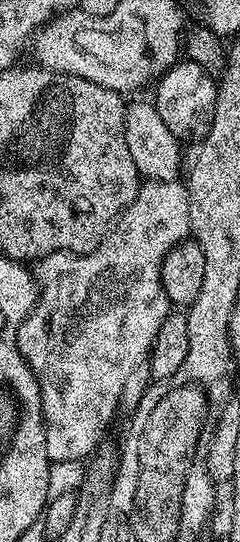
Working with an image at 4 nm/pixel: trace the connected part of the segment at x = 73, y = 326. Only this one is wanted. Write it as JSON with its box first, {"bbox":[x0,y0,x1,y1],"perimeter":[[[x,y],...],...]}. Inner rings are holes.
{"bbox":[17,180,191,463],"perimeter":[[[170,180],[168,182],[146,181],[137,191],[135,200],[122,212],[120,218],[113,223],[109,235],[90,254],[71,254],[67,250],[60,250],[40,259],[35,266],[35,277],[39,287],[37,305],[27,316],[17,333],[17,347],[23,360],[33,370],[37,383],[41,385],[41,407],[45,417],[45,435],[47,436],[47,454],[50,463],[63,460],[85,460],[102,445],[105,433],[113,422],[113,413],[121,406],[123,384],[127,384],[127,376],[135,372],[148,359],[153,348],[155,336],[159,336],[159,328],[163,328],[163,320],[171,313],[171,303],[167,300],[167,292],[163,292],[161,269],[163,260],[174,248],[186,241],[191,234],[191,204],[189,203],[189,188],[184,181]]]}

